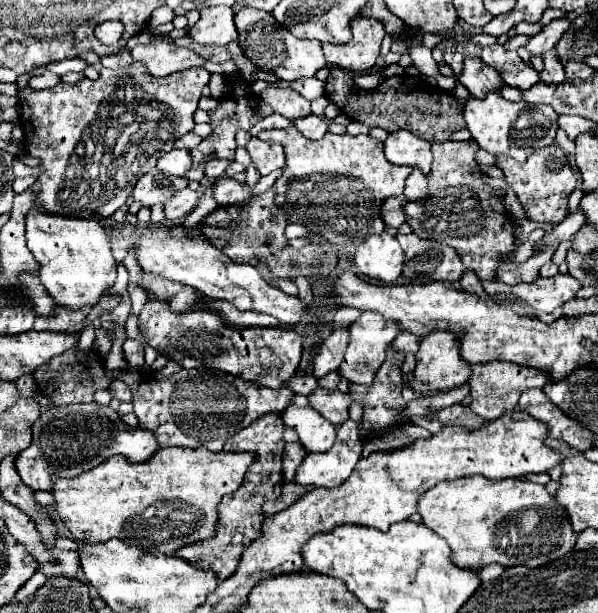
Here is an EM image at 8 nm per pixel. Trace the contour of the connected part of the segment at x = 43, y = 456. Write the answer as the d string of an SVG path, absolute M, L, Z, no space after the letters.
M96 402L52 406L34 422L32 444L26 452L18 454L16 470L24 484L30 484L32 490L52 490L52 474L74 478L100 466L116 454L124 454L130 462L146 462L158 448L160 444L154 432L128 428L110 406L100 406Z

